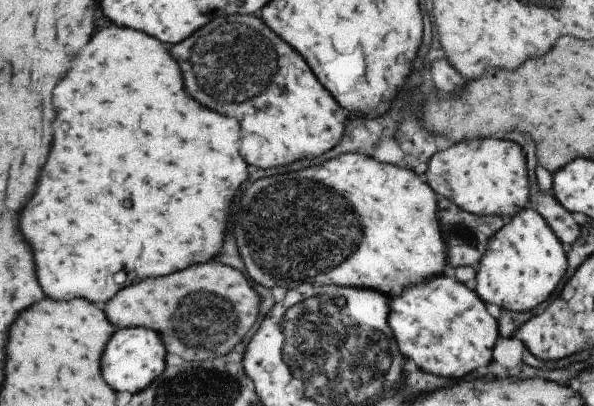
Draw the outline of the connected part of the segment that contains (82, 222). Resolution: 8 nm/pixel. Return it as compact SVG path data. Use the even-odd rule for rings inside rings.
M107 26L99 30L77 52L77 58L71 62L71 68L65 74L57 80L57 86L53 90L53 106L57 111L57 118L51 150L39 170L33 197L24 204L19 214L19 231L33 253L35 275L43 294L53 300L69 300L81 296L89 302L107 302L119 290L119 284L115 282L115 274L119 272L119 268L123 274L121 286L124 288L135 282L135 278L141 280L147 276L171 274L173 270L181 270L189 264L207 262L209 258L213 258L221 246L221 236L227 220L227 204L237 186L247 177L247 166L237 154L237 122L233 122L233 118L217 116L213 110L197 104L193 98L181 92L179 70L177 64L173 64L173 58L167 54L167 48L161 46L161 42L157 42L155 38L149 38L147 34L141 34L137 30L117 26Z

